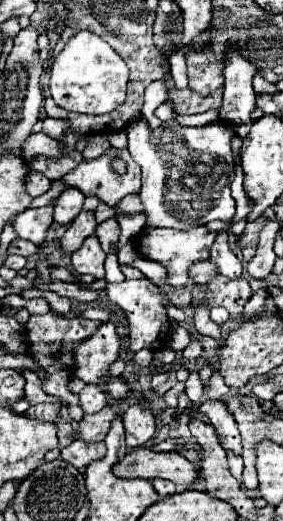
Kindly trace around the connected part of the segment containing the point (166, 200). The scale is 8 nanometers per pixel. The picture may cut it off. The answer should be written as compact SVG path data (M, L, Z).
M138 117L126 127L128 133L128 151L132 159L142 169L142 189L140 189L140 201L146 215L146 229L156 227L176 227L176 229L192 229L198 225L206 225L208 221L220 219L230 221L234 217L234 199L230 195L230 183L234 179L234 161L232 161L232 149L230 139L234 135L234 127L220 121L204 127L180 127L176 119L162 123L160 129L150 131L144 117Z

